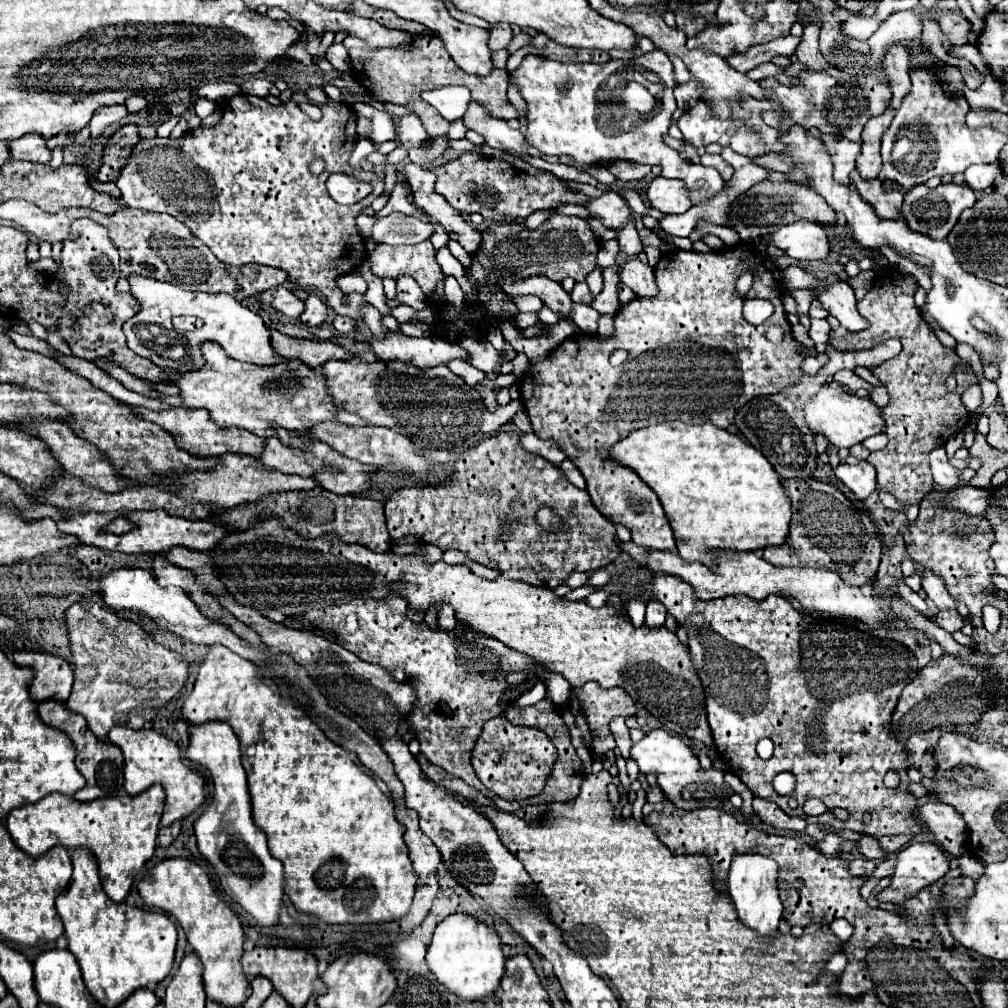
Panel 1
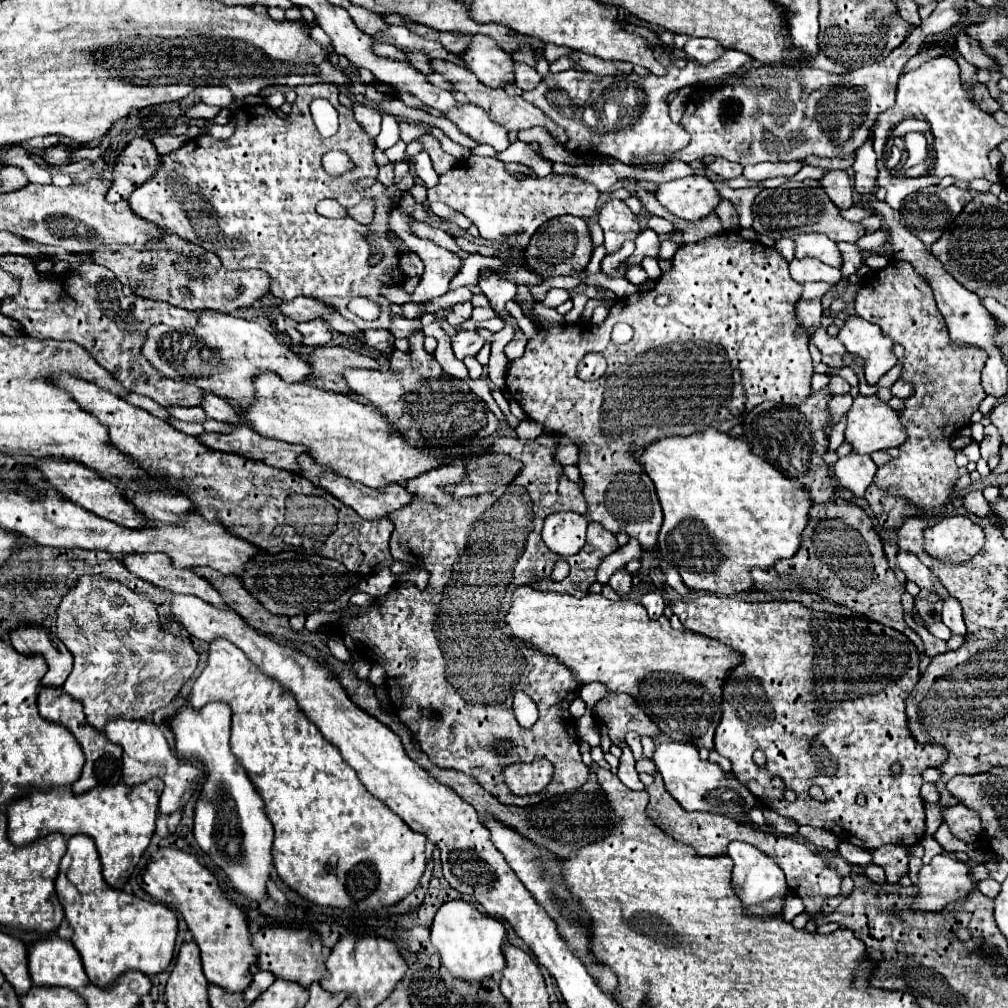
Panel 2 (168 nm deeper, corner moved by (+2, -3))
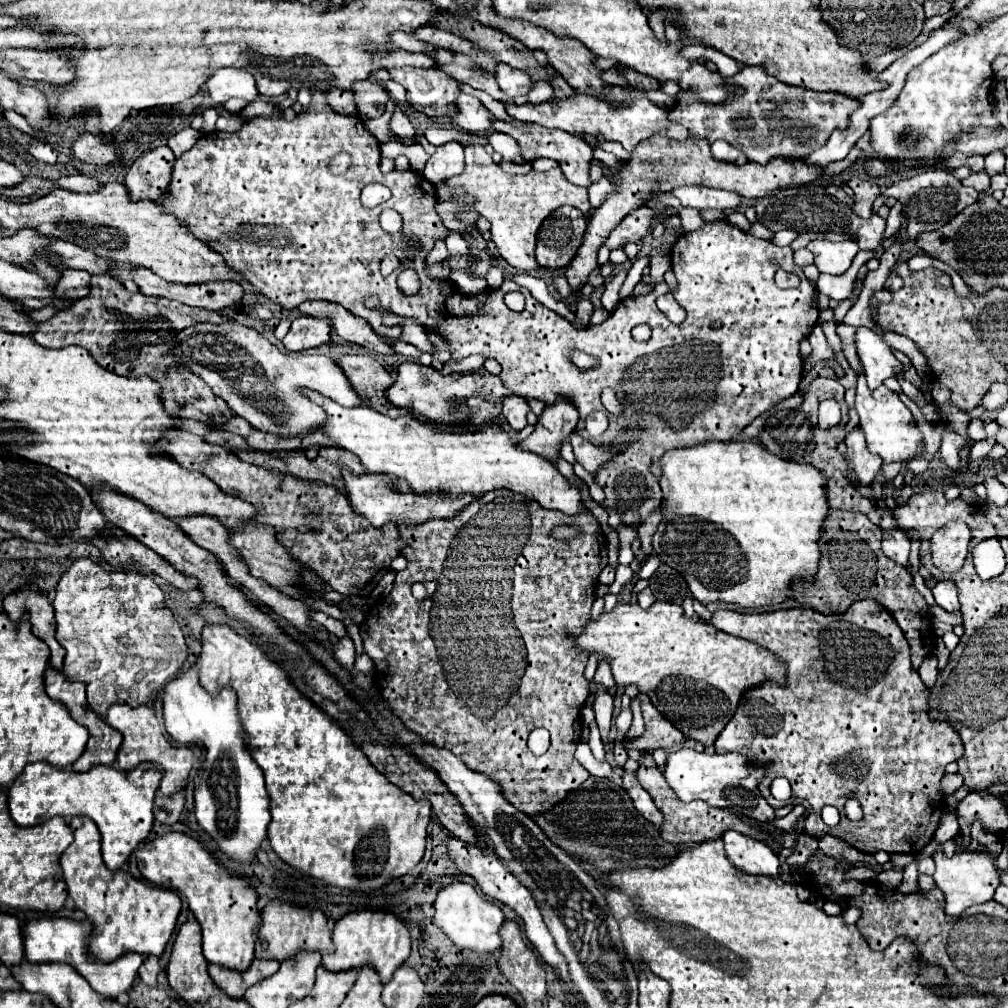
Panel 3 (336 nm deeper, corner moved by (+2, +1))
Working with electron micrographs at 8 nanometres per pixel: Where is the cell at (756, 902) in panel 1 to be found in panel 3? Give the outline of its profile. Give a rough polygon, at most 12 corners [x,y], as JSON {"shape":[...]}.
{"shape":[[738,831],[722,837],[728,859],[746,873],[778,877],[778,855]]}

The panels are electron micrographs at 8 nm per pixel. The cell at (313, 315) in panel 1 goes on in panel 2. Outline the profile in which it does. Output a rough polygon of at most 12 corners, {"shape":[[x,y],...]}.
{"shape":[[324,321],[298,323],[302,345],[322,347],[332,339]]}

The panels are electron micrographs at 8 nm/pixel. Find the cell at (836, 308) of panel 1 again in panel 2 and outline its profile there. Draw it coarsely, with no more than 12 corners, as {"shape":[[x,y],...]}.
{"shape":[[848,317],[838,339],[876,385],[898,361],[878,325]]}

